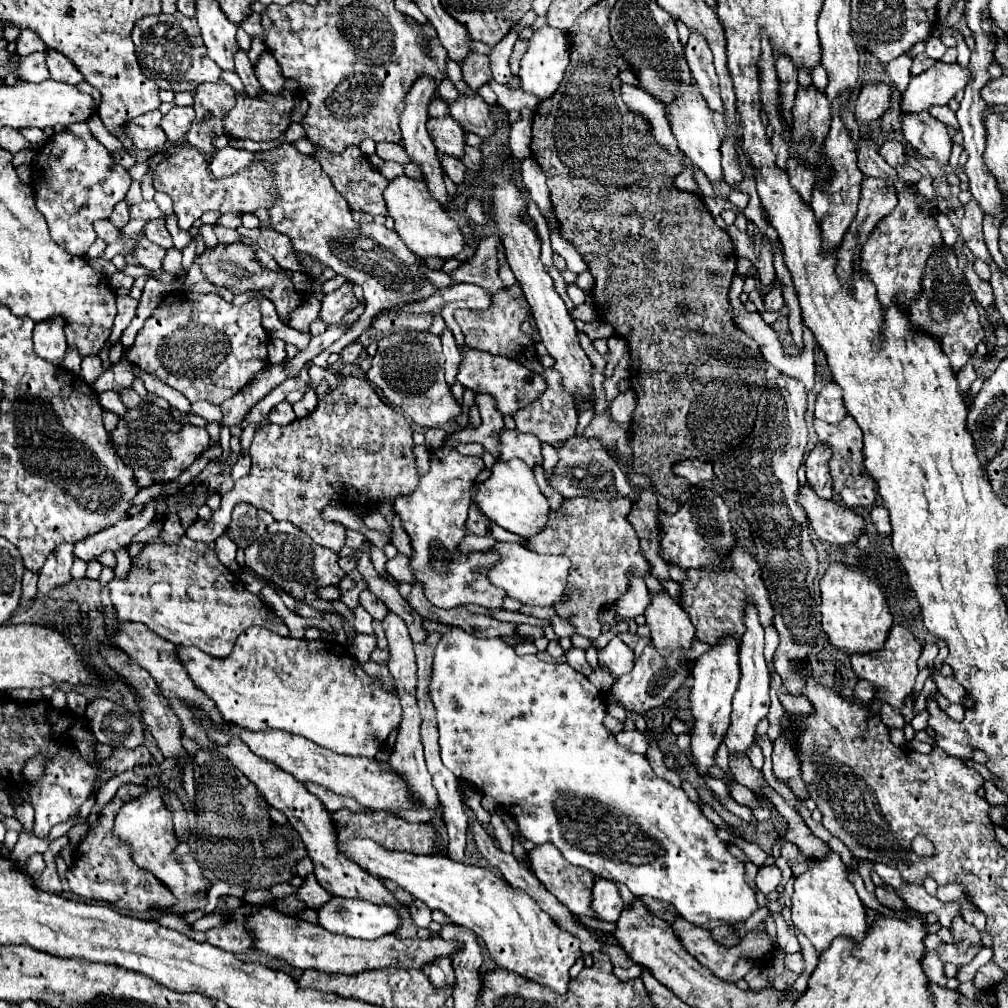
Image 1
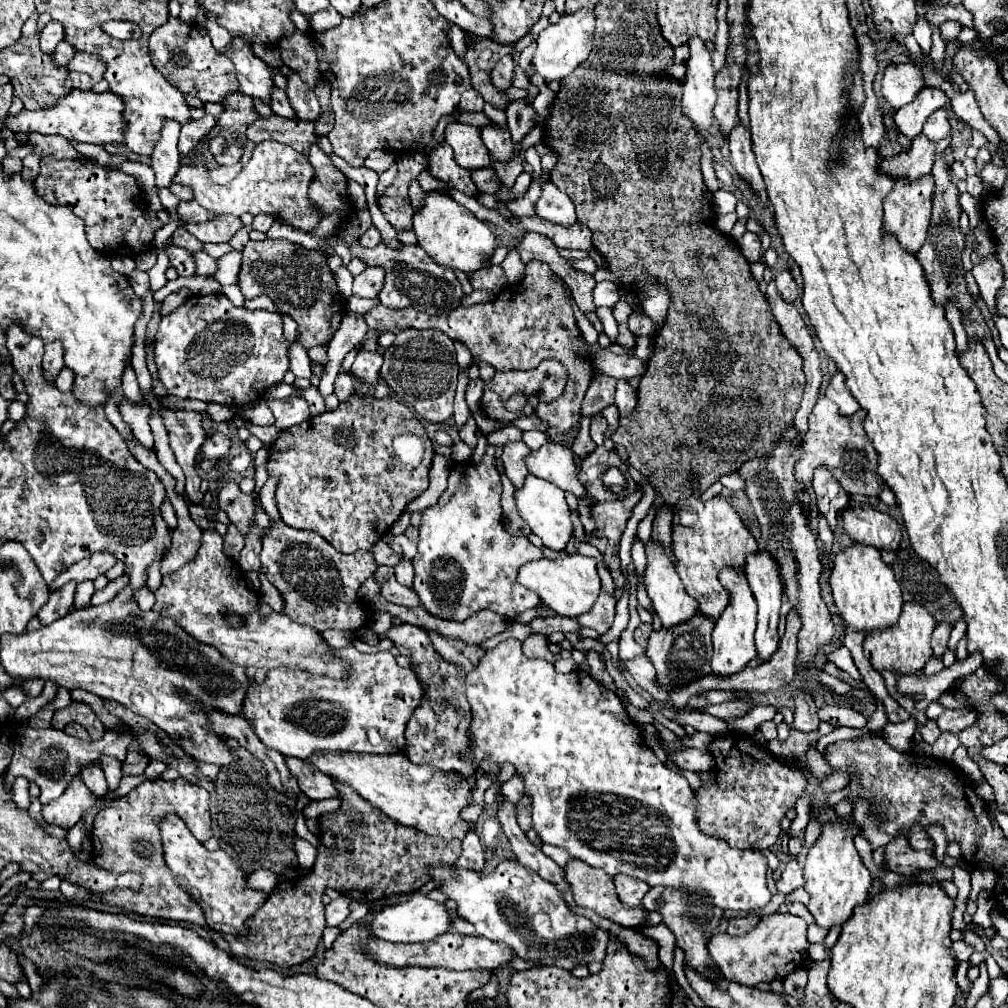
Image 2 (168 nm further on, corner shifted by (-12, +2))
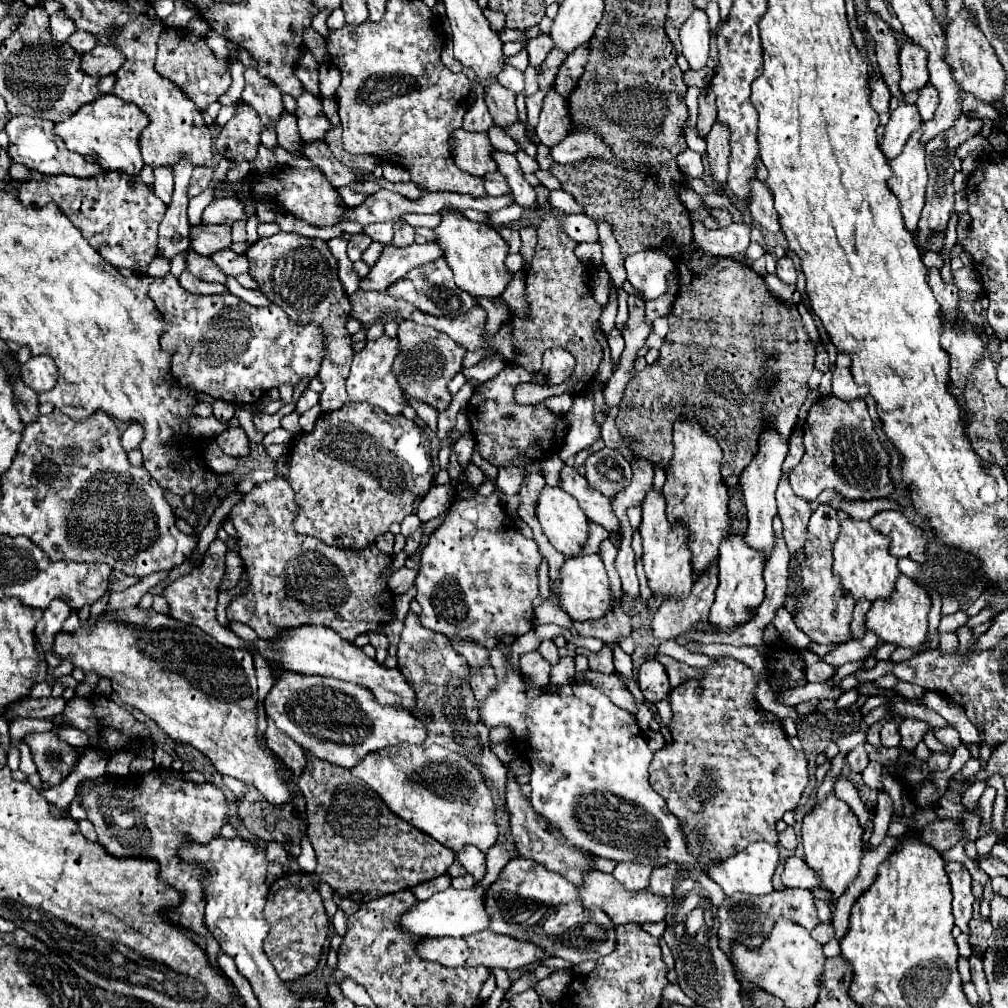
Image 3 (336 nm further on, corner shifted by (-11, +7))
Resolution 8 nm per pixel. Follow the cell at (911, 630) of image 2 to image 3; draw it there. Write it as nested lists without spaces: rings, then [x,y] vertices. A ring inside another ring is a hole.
[[[900,575],[896,581],[896,593],[886,599],[878,599],[872,603],[866,613],[866,629],[874,631],[882,643],[892,643],[896,647],[906,647],[912,651],[920,651],[928,633],[928,613],[930,613],[930,597],[924,589],[912,583],[910,577]]]

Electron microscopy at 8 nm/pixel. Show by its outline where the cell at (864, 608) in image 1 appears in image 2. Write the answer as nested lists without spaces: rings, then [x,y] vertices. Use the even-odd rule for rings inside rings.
[[[853,544],[845,550],[841,550],[833,560],[833,572],[831,572],[831,590],[835,606],[841,614],[841,618],[847,622],[851,630],[881,630],[887,626],[893,626],[901,614],[903,598],[899,582],[891,570],[881,560],[881,552],[875,546],[867,544]]]

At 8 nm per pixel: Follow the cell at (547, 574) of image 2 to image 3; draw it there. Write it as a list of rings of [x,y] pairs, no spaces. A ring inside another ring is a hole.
[[[600,555],[568,557],[564,561],[564,565],[560,567],[560,581],[552,581],[550,589],[556,597],[556,605],[560,605],[560,609],[564,609],[576,621],[600,619],[602,615],[606,615],[606,611],[612,605],[608,575],[606,575],[606,569],[604,569]]]

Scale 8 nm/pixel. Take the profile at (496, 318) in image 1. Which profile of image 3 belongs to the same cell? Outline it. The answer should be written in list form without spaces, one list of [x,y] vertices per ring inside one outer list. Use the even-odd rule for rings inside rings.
[[[548,211],[542,217],[542,223],[538,225],[538,245],[532,257],[532,265],[526,279],[528,289],[528,315],[510,315],[510,321],[506,321],[492,339],[486,337],[486,311],[476,305],[472,313],[457,317],[432,317],[428,313],[418,311],[406,301],[392,299],[386,291],[374,293],[374,291],[356,291],[349,296],[351,302],[350,316],[358,319],[364,325],[376,323],[376,321],[414,321],[418,325],[428,325],[438,331],[448,333],[458,345],[462,345],[466,351],[484,351],[484,357],[500,355],[506,363],[520,365],[526,371],[538,371],[542,365],[542,353],[550,347],[562,347],[570,351],[576,359],[576,381],[580,385],[564,385],[564,393],[580,393],[586,389],[600,365],[602,359],[602,347],[594,339],[594,325],[598,325],[600,319],[600,307],[594,303],[590,295],[590,267],[580,263],[574,255],[576,241],[566,237],[566,233],[560,229],[560,217],[564,213],[560,211]]]

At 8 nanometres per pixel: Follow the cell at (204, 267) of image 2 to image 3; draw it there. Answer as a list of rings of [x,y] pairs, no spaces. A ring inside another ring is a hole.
[[[222,249],[220,253],[212,253],[210,259],[220,267],[222,273],[232,275],[232,277],[236,277],[238,273],[248,271],[248,259],[244,255],[234,253],[232,249]]]

